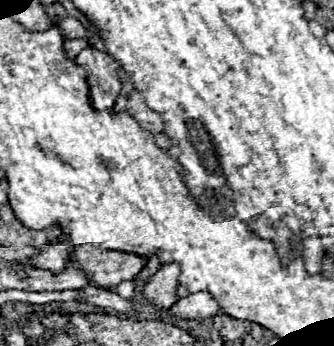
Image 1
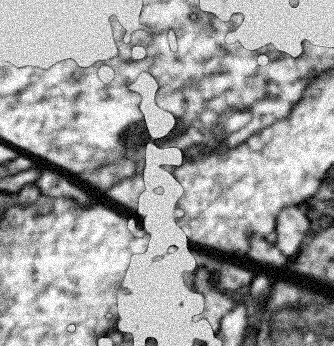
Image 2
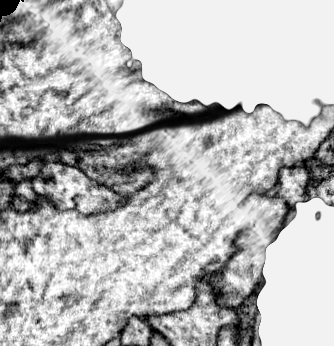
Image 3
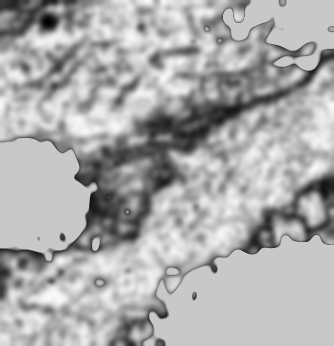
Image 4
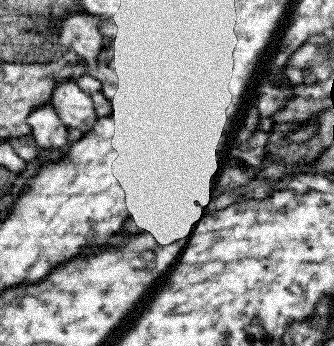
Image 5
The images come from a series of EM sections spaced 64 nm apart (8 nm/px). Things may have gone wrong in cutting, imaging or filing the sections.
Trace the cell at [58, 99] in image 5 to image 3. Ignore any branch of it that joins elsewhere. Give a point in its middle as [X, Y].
[267, 216]

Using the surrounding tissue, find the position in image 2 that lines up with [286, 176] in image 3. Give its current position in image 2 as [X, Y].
[286, 226]

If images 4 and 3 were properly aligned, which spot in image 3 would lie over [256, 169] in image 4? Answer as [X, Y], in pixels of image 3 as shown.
[241, 152]

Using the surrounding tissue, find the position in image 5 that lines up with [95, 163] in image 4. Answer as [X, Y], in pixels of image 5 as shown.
[233, 198]

